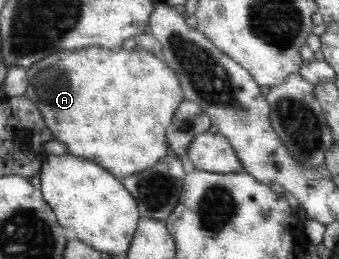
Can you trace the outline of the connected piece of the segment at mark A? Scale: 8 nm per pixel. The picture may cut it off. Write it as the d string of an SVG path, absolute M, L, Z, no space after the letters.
M143 45L132 49L123 49L121 47L107 49L101 46L95 46L95 48L85 46L85 48L87 48L87 50L77 50L77 52L59 50L58 52L53 52L53 54L49 54L49 56L45 58L41 58L39 62L35 62L29 66L30 70L27 70L28 86L25 96L39 107L39 110L44 116L46 127L53 133L55 139L67 145L69 153L73 156L78 156L97 163L121 181L131 174L137 174L143 170L147 170L149 167L155 166L155 164L167 155L169 145L166 144L165 130L167 130L172 123L172 118L177 107L184 102L184 94L177 73L175 73L163 58L157 58Z

